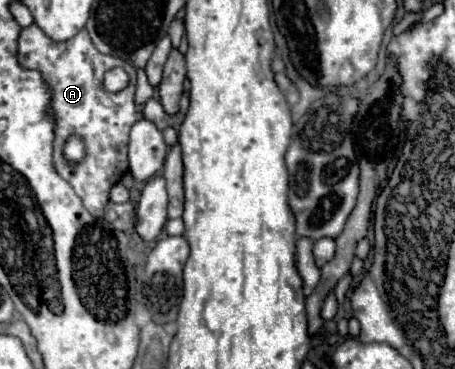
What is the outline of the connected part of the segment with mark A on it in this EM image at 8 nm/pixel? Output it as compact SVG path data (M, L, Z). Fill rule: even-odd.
M32 24L30 28L22 28L18 40L18 60L26 68L40 70L44 80L52 88L52 106L56 116L54 166L58 174L72 184L74 192L82 198L90 214L94 214L96 218L102 216L112 184L116 184L128 170L128 132L136 122L144 118L144 104L134 102L136 68L130 62L98 52L90 42L86 30L80 30L74 38L66 42L54 42L36 24ZM114 66L122 66L130 74L130 84L124 90L110 94L102 88L102 78L104 72ZM70 136L80 136L86 148L86 156L76 164L66 162L62 154L64 144Z

